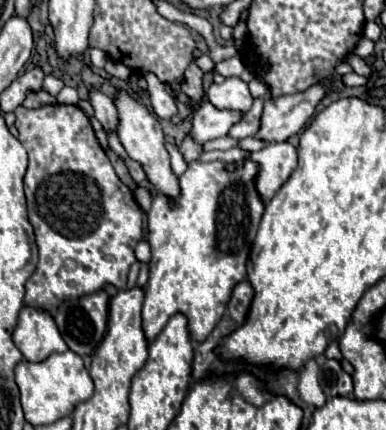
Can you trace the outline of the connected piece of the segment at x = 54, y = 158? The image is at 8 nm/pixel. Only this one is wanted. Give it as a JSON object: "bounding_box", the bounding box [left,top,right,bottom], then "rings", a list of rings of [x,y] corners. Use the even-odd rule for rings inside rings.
{"bounding_box":[16,104,144,314],"rings":[[[54,104],[54,106],[42,106],[38,110],[28,110],[24,106],[18,106],[16,108],[16,128],[18,128],[18,140],[24,144],[24,148],[28,150],[28,172],[24,176],[24,190],[26,190],[26,200],[28,200],[28,216],[30,216],[30,222],[34,226],[34,234],[36,234],[36,244],[38,244],[38,252],[40,252],[40,258],[38,258],[38,266],[34,270],[34,274],[28,278],[26,282],[26,298],[24,302],[30,304],[30,306],[36,306],[40,310],[48,310],[50,314],[56,312],[56,306],[66,300],[66,298],[78,298],[78,296],[84,296],[84,294],[92,294],[92,292],[98,292],[102,290],[106,284],[114,284],[116,288],[126,288],[126,280],[128,280],[128,272],[130,272],[130,266],[136,262],[136,256],[134,256],[134,248],[138,244],[138,240],[142,238],[142,228],[144,228],[144,212],[142,208],[138,206],[138,202],[134,200],[134,194],[132,190],[120,182],[120,178],[116,176],[106,152],[102,150],[102,146],[98,144],[96,136],[94,136],[94,128],[88,120],[88,116],[78,108],[78,106],[64,106],[64,104]]]}

